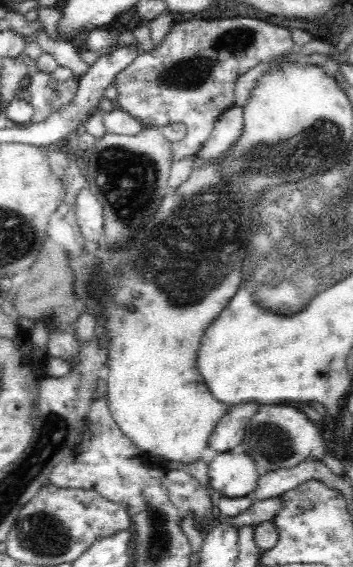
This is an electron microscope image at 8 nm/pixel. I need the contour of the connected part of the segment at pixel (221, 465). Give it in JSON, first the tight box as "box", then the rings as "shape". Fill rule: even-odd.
{"box":[206,451,260,498],"shape":[[[239,451],[218,453],[206,472],[212,494],[225,498],[243,498],[257,488],[260,474],[250,456]]]}

